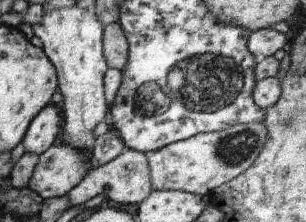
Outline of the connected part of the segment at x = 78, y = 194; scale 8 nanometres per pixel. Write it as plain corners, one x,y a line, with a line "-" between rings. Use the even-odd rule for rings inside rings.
125,148
114,161
91,169
86,177
69,194
66,195
70,206
80,206
97,195
106,195
107,199
119,205
141,204
152,193
150,185
150,168
142,152

